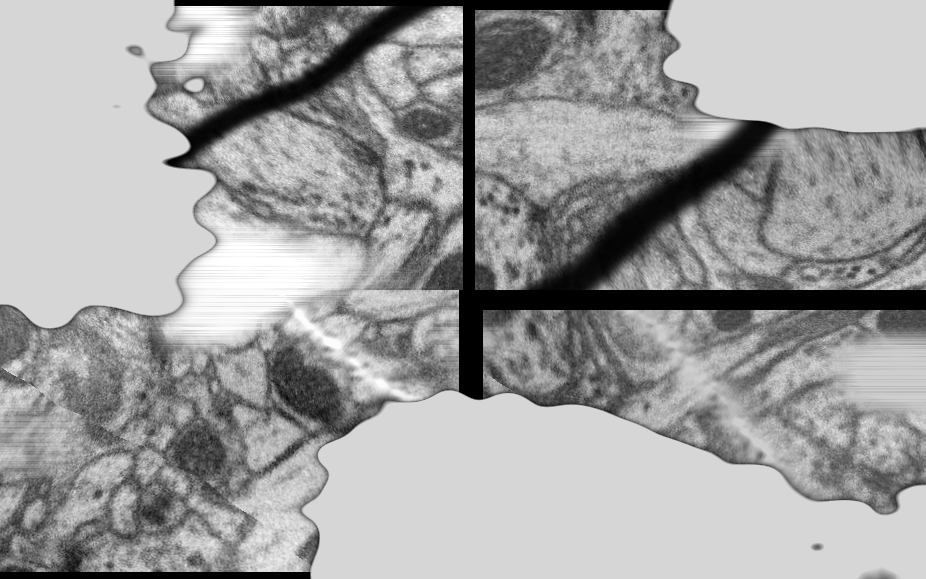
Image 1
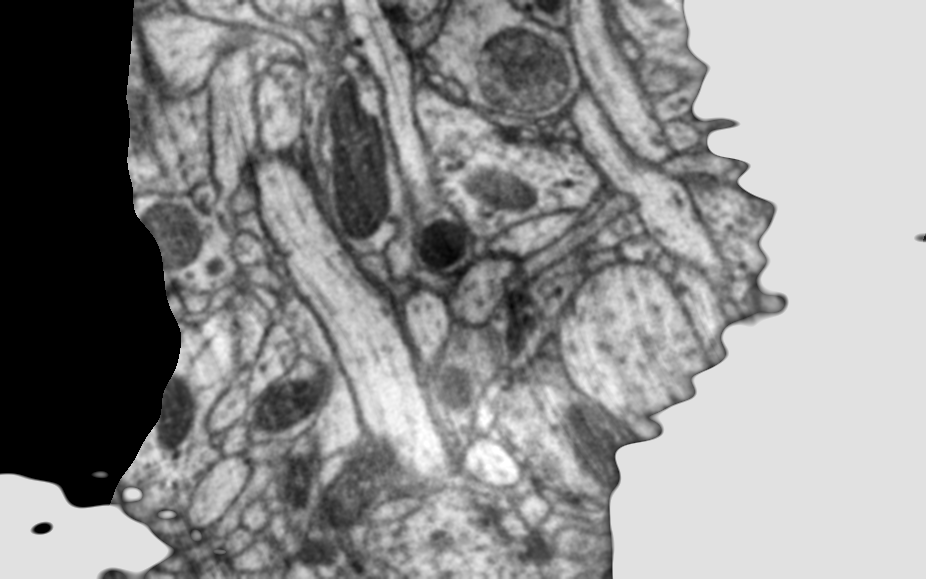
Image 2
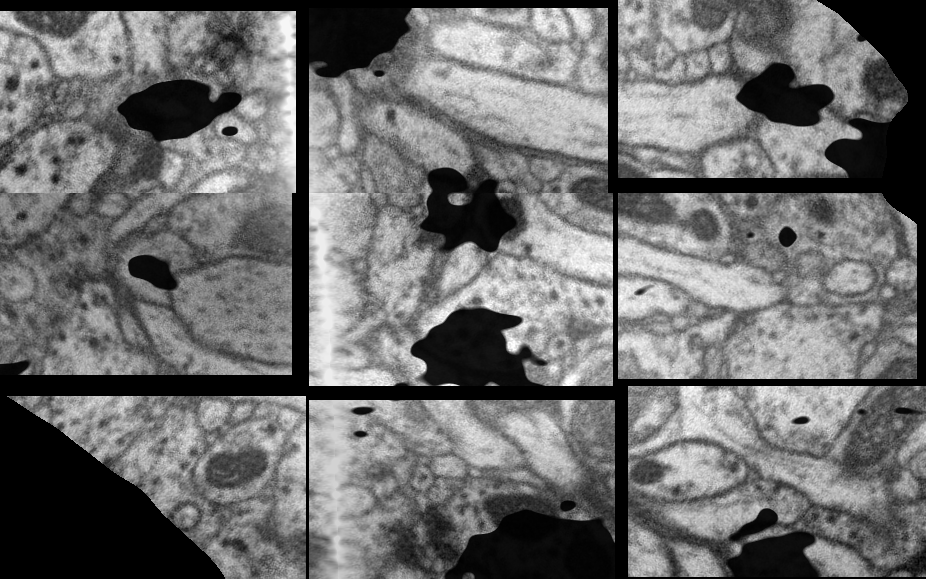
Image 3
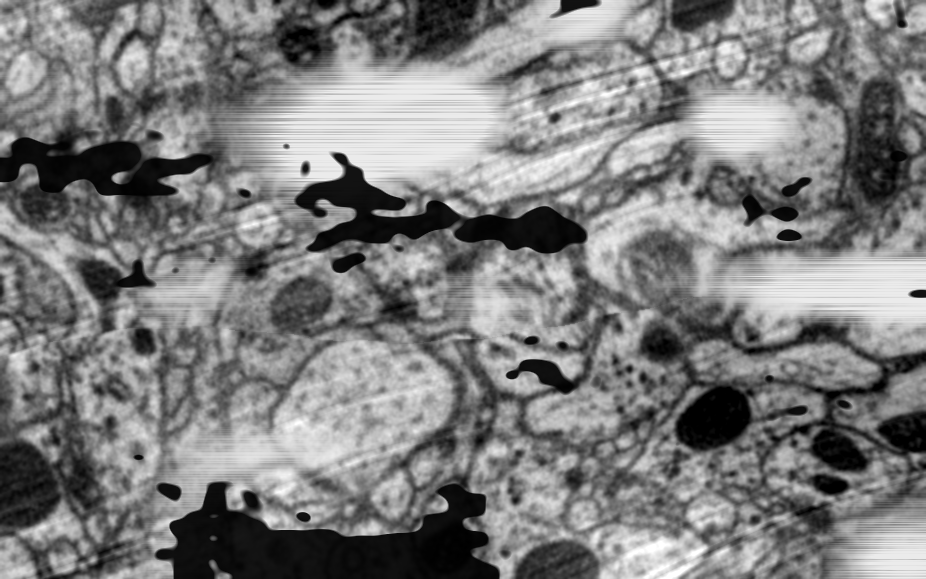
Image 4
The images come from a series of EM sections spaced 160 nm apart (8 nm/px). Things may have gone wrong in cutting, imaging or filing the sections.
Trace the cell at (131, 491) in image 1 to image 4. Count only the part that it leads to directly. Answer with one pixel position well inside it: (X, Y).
(133, 67)

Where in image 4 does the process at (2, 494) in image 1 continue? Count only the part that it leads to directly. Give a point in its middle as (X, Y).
(29, 71)

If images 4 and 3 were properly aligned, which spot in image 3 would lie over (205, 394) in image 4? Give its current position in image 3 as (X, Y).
(122, 208)

